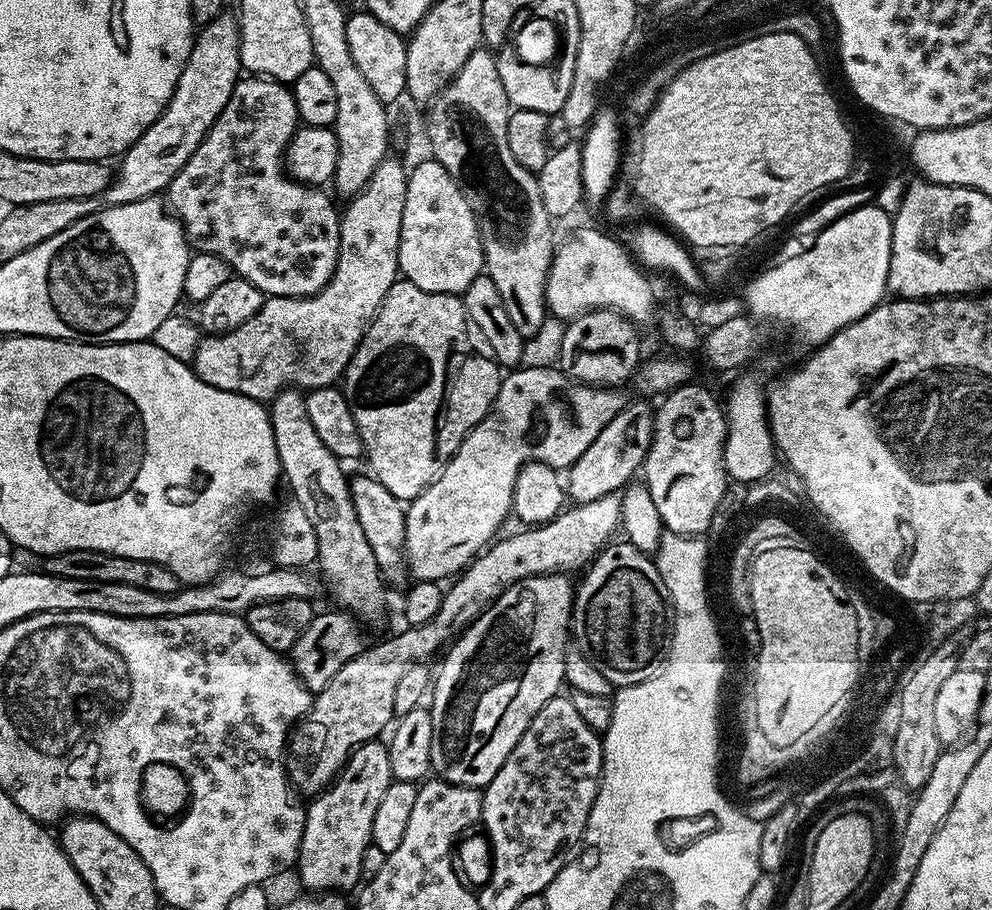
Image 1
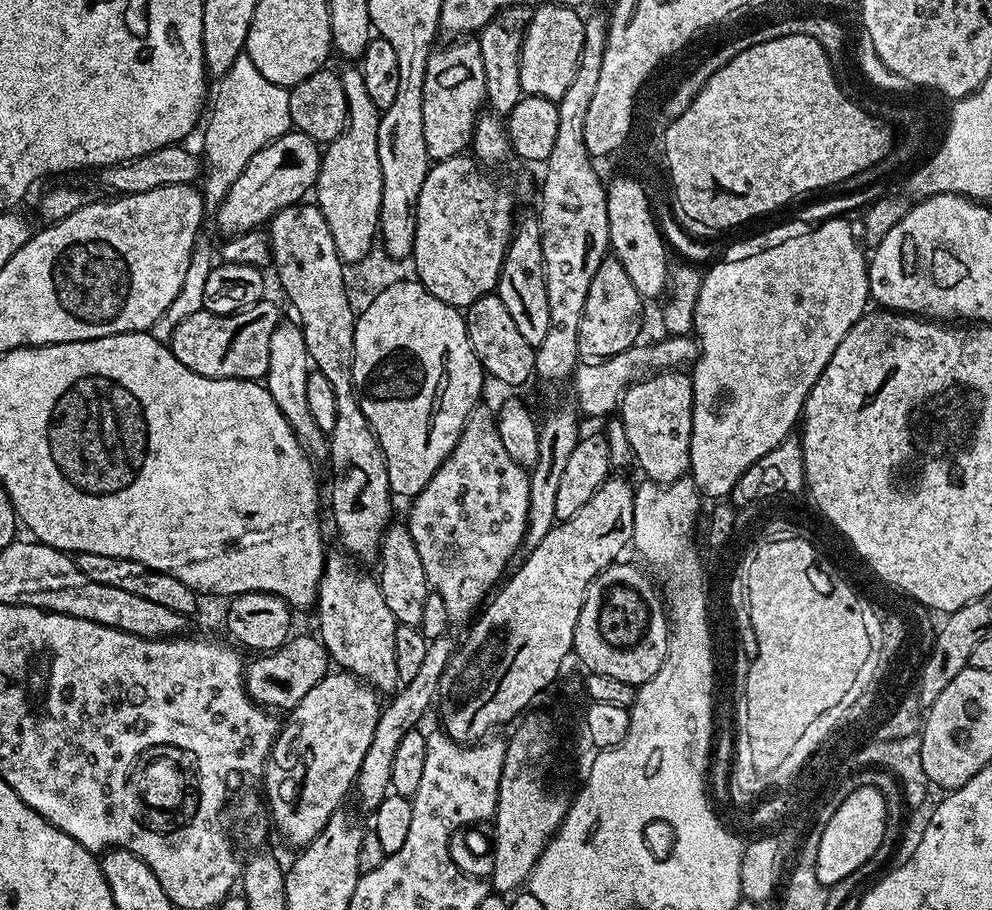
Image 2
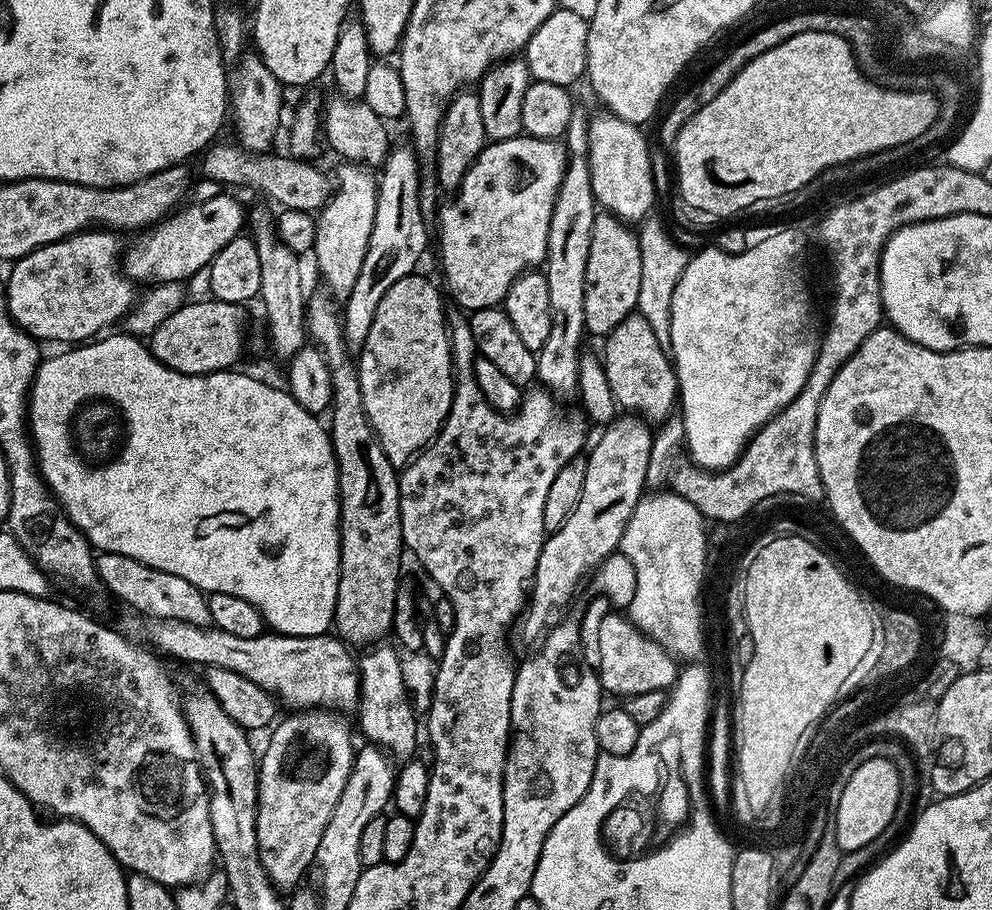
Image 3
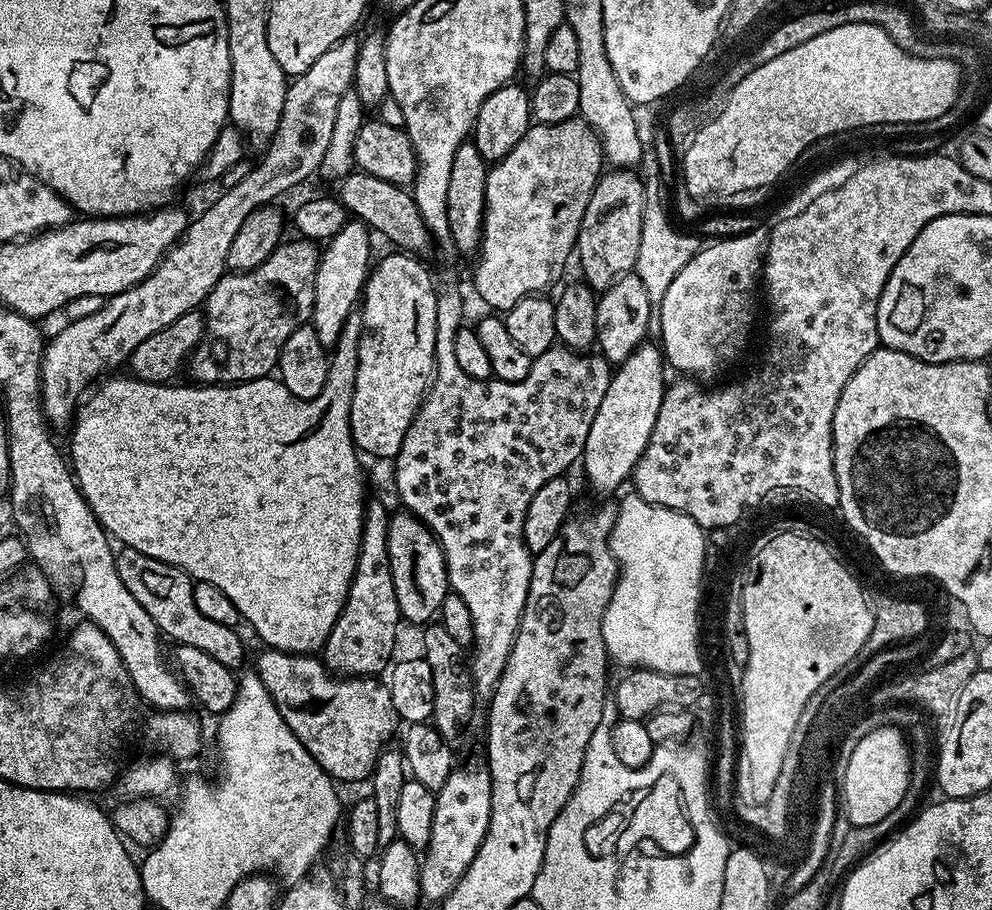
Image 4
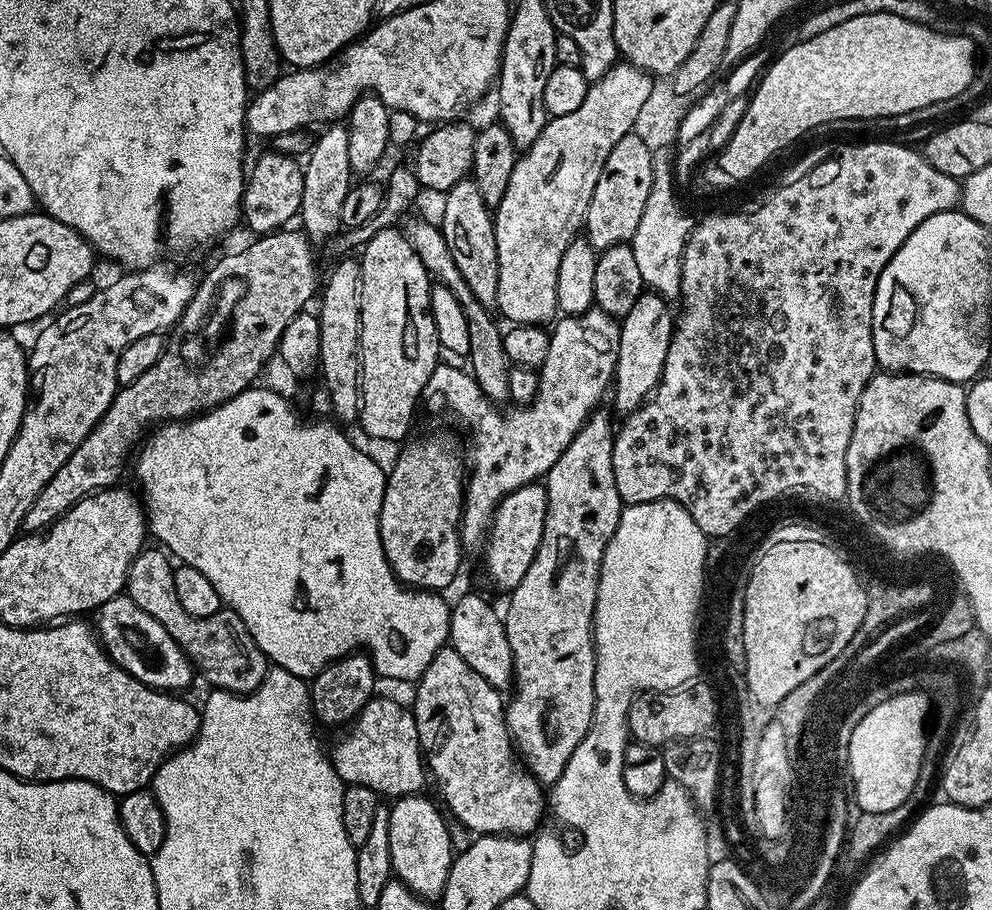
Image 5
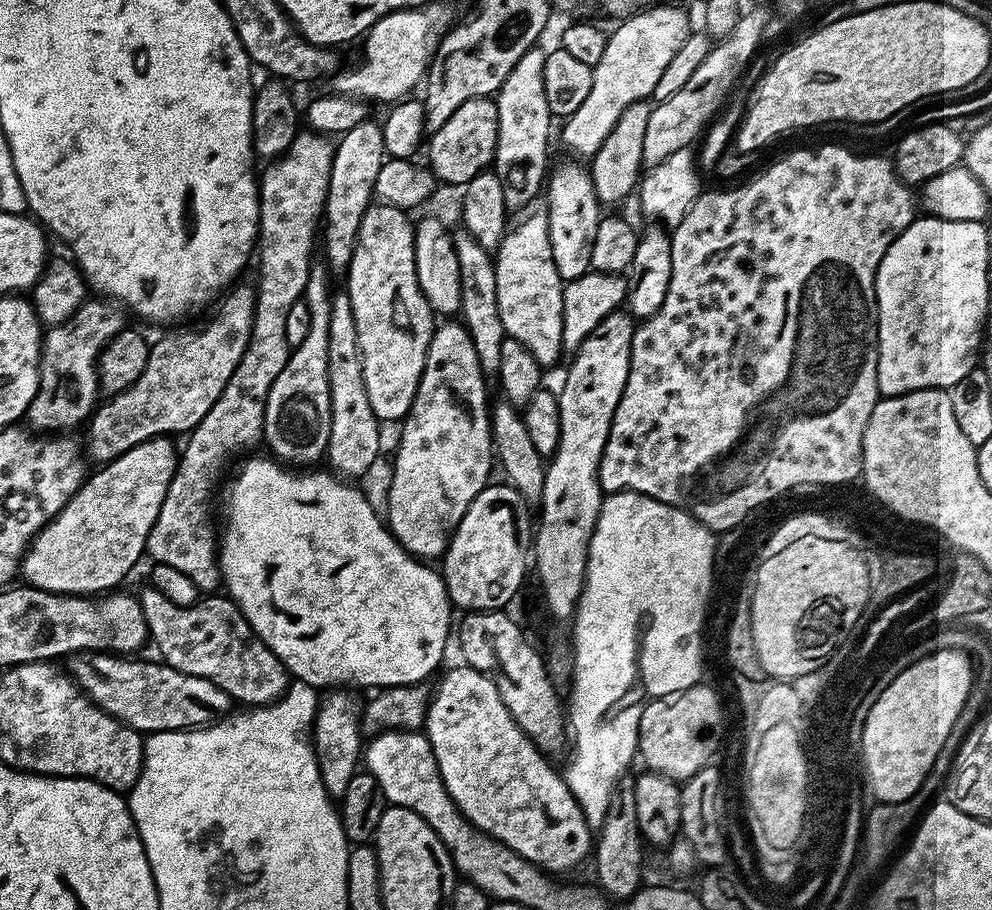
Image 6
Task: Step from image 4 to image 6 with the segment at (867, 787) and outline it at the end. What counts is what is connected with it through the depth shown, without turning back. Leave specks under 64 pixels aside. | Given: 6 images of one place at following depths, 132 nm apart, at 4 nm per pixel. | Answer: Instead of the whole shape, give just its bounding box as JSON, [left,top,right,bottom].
[861,649,973,804]

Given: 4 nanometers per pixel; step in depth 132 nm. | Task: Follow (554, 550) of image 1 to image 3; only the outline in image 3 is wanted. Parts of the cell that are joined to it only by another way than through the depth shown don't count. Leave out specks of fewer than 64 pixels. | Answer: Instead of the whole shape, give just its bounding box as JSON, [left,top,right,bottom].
[256,708,354,894]

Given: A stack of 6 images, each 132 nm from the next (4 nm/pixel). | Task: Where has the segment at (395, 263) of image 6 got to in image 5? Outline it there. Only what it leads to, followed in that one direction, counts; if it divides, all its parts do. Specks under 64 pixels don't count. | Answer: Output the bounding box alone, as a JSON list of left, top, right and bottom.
[358,227,442,441]

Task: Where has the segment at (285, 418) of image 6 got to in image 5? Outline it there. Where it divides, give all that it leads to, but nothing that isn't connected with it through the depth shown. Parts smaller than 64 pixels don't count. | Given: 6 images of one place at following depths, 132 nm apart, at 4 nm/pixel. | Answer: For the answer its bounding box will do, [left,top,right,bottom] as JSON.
[298,122,354,242]

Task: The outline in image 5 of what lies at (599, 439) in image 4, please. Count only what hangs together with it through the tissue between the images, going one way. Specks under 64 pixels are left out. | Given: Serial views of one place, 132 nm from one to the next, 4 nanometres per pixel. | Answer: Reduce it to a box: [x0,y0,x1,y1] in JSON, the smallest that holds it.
[610,290,674,414]

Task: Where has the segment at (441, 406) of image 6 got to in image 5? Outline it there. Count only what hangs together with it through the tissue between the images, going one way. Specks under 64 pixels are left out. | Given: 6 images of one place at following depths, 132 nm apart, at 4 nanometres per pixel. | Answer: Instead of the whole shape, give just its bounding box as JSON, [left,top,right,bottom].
[380,436,466,590]

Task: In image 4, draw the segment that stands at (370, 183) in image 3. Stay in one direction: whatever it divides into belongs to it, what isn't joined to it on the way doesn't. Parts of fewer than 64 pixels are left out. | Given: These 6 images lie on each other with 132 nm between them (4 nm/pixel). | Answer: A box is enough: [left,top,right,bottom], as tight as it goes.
[310,218,373,346]

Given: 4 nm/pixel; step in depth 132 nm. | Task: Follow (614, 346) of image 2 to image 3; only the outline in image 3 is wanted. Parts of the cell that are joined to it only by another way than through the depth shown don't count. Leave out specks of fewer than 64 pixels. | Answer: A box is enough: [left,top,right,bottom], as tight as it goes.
[584,211,642,338]

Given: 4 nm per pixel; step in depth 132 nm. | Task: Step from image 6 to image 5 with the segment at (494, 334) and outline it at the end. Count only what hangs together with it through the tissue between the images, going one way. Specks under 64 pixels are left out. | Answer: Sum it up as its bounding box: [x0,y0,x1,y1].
[438,178,498,310]

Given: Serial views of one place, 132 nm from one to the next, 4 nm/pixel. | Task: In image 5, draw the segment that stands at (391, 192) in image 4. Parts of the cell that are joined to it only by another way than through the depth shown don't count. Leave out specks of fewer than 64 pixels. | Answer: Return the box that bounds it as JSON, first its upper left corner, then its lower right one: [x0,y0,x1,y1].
[402,216,510,402]

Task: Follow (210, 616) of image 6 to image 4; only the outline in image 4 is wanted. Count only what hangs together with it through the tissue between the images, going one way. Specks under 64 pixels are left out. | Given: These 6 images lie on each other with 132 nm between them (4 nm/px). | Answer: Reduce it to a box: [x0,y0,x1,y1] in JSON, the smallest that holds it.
[116,547,244,669]

